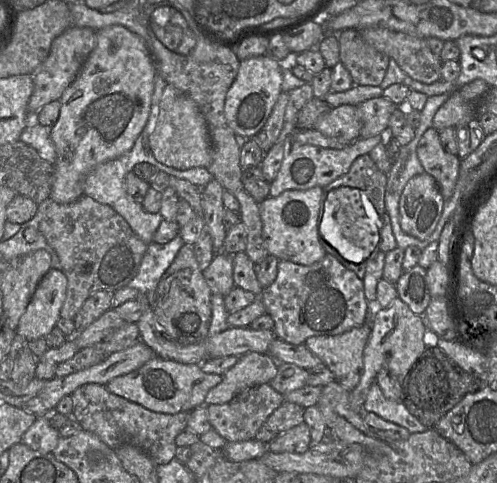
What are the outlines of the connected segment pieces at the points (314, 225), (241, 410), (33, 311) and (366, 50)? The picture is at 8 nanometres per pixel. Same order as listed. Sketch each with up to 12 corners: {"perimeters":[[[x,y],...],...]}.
{"perimeters":[[[323,188],[259,204],[263,238],[279,260],[311,265]],[[270,384],[207,405],[227,442],[255,438],[284,401]],[[51,268],[38,284],[16,334],[47,335],[60,318],[67,277]],[[356,29],[337,37],[354,85],[380,86],[390,58]]]}

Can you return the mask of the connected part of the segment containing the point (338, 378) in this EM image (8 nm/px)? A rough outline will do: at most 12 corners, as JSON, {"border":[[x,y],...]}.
{"border":[[371,325],[305,346],[348,391],[359,383]]}

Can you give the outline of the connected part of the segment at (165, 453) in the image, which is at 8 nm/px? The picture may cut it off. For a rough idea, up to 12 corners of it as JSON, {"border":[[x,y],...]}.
{"border":[[87,383],[72,394],[82,429],[156,465],[176,456],[190,412],[165,414]]}

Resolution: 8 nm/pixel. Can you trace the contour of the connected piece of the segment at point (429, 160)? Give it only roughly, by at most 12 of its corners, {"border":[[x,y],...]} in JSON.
{"border":[[426,130],[417,155],[444,199],[453,195],[459,156],[444,150],[439,131]]}

